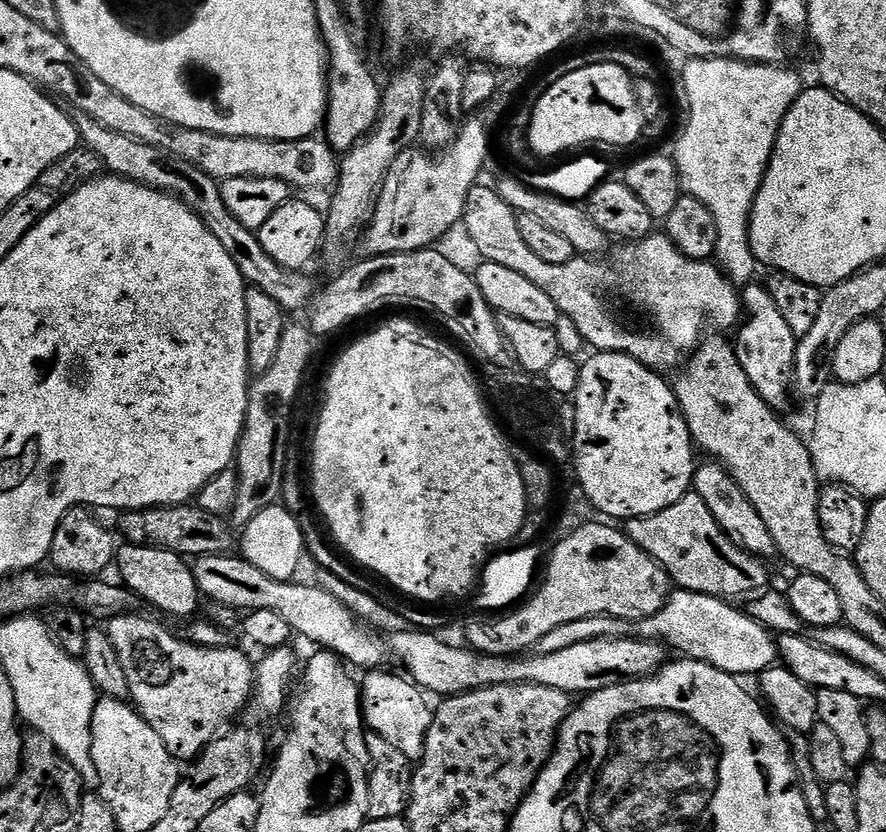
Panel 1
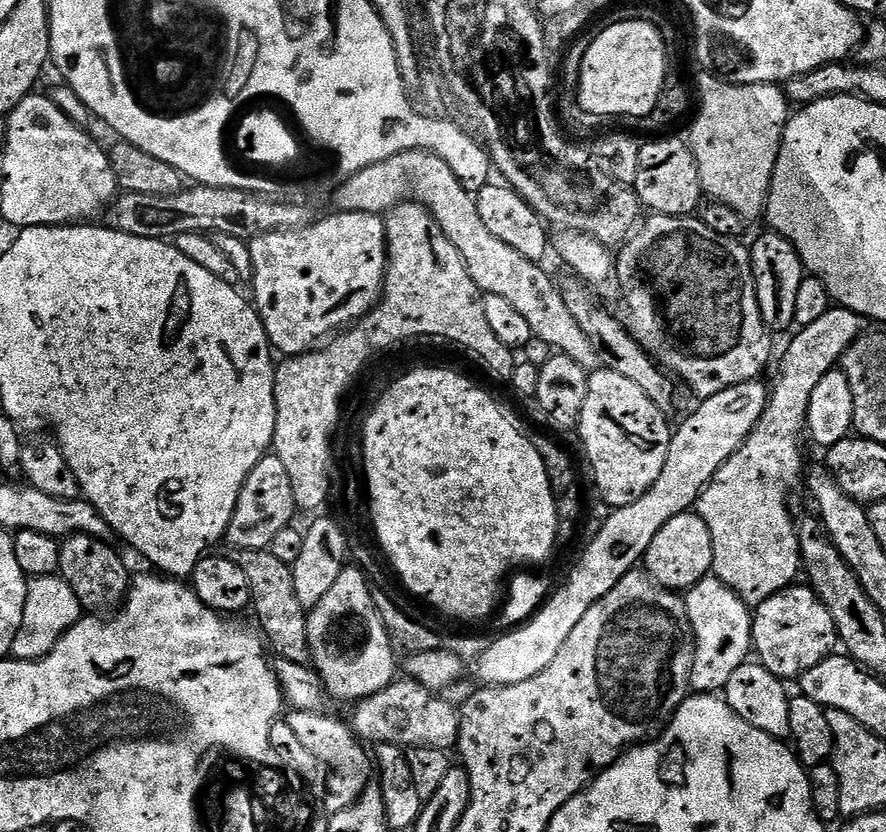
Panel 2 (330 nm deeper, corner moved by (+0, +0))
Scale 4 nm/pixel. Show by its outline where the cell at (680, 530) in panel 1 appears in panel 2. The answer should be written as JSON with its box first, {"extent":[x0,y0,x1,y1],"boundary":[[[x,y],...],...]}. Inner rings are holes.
{"extent":[694,306,866,606],"boundary":[[[833,306],[826,310],[826,314],[822,314],[822,318],[810,322],[810,326],[799,329],[795,334],[796,337],[788,344],[788,349],[784,352],[784,357],[780,360],[780,377],[773,383],[770,388],[768,405],[762,414],[762,418],[758,418],[758,422],[754,426],[754,430],[746,438],[746,442],[742,442],[742,446],[735,452],[728,461],[719,468],[714,474],[714,478],[700,491],[700,497],[697,498],[694,510],[702,518],[702,522],[706,522],[706,526],[710,530],[710,542],[714,542],[714,558],[712,559],[711,575],[718,577],[723,584],[730,586],[738,594],[738,598],[742,598],[742,602],[749,606],[755,606],[766,602],[766,598],[774,598],[781,592],[783,588],[793,587],[797,583],[796,575],[799,577],[802,572],[800,562],[800,543],[796,537],[797,521],[792,520],[792,512],[788,509],[788,495],[791,494],[792,488],[801,487],[802,477],[806,472],[806,463],[804,464],[804,440],[806,444],[806,433],[808,430],[808,407],[810,406],[810,394],[814,394],[818,382],[822,382],[822,378],[828,372],[833,371],[843,361],[846,350],[850,350],[850,346],[863,336],[866,331],[865,317],[859,316],[854,310]]]}

